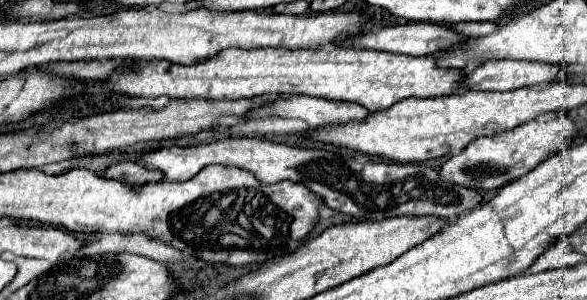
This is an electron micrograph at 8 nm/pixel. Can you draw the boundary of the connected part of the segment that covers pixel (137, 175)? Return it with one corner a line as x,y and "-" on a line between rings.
123,161
123,163
115,163
115,165
109,165
103,173
103,177
107,179
119,179
119,181
125,181
129,185
143,185
143,183
153,183
153,181
161,181
161,173
159,171
153,171
153,169
145,169
143,165
139,163
133,163
133,161

